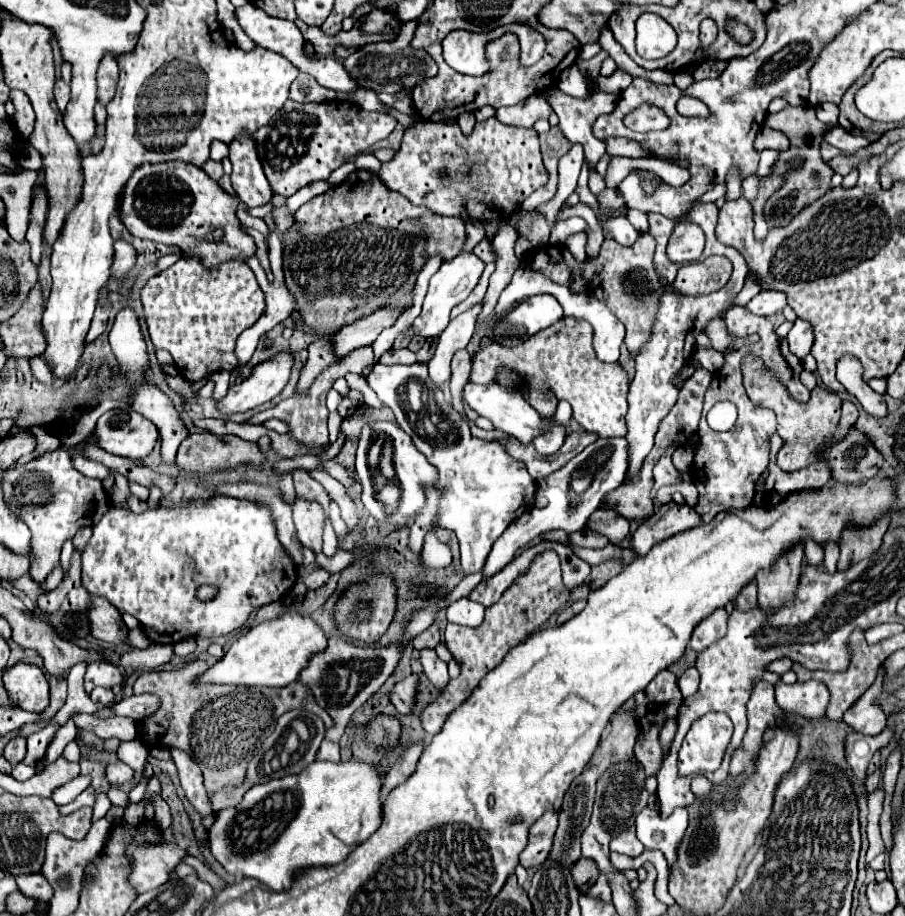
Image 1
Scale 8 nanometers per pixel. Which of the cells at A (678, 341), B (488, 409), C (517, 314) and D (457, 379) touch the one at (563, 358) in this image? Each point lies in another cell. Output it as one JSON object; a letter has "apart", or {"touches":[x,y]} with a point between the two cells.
{"A":{"touches":[627,410]},"B":{"touches":[481,383]},"C":{"touches":[542,329]},"D":{"touches":[470,368]}}

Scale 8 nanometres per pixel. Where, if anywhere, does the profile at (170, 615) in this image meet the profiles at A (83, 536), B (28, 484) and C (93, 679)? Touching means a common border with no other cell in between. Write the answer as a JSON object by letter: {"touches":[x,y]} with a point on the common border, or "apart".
{"A":{"touches":[89,538]},"B":{"touches":[101,515]},"C":"apart"}

